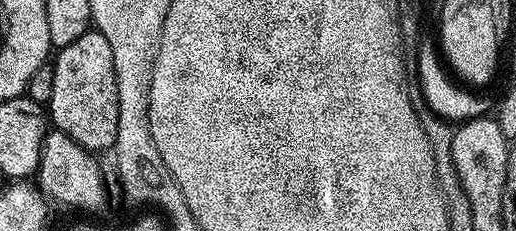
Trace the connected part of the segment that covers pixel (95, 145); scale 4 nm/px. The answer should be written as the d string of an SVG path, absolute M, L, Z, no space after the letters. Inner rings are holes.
M87 31L80 35L80 39L76 39L76 43L68 43L64 48L57 50L52 64L54 78L48 117L53 128L59 133L66 133L77 145L82 145L88 150L113 150L120 107L116 95L112 47L108 47L108 39L104 39L104 35L97 31Z

